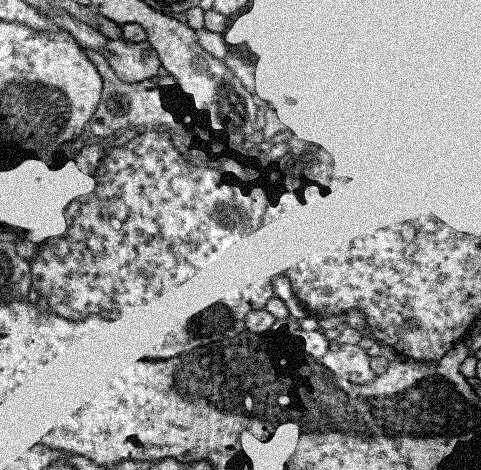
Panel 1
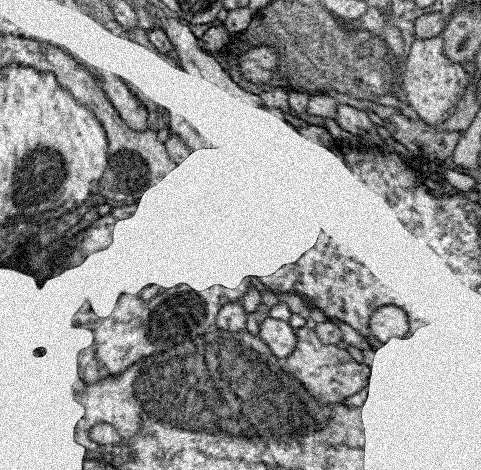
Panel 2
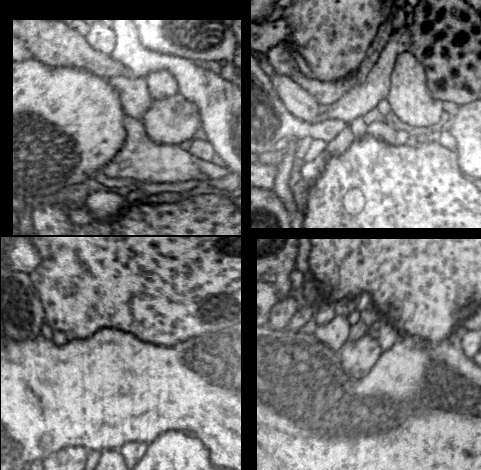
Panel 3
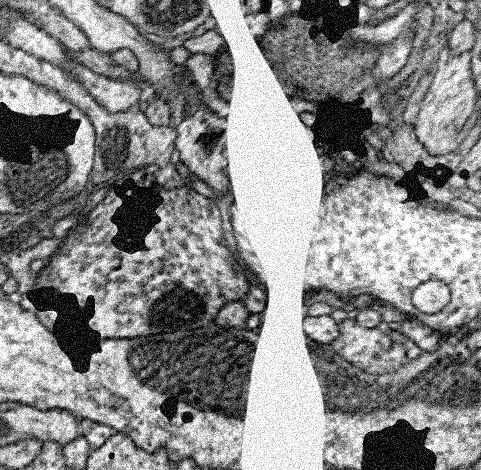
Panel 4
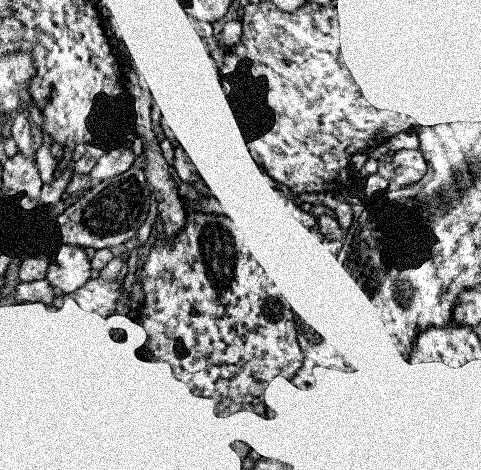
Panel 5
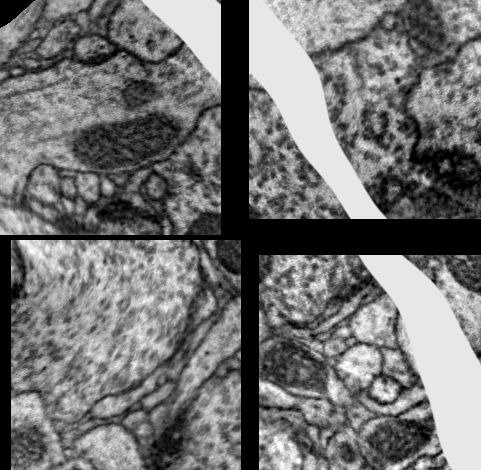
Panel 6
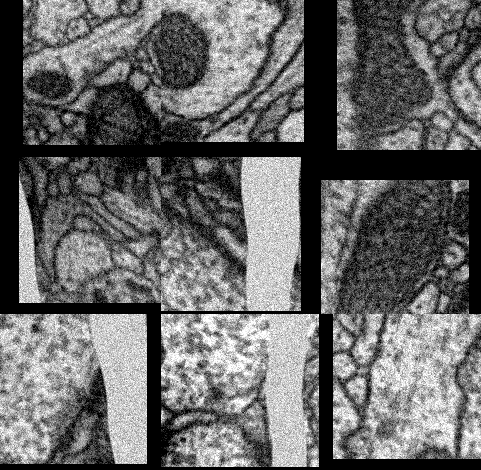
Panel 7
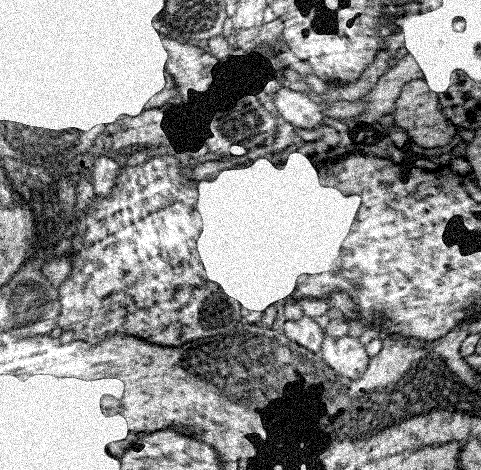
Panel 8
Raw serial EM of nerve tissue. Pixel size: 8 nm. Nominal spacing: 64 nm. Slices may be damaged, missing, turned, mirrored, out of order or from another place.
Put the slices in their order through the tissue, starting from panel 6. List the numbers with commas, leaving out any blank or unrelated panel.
6, 5, 3, 8, 1, 7, 4, 2

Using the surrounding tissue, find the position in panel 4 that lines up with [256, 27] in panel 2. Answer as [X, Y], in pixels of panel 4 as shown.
[268, 37]

